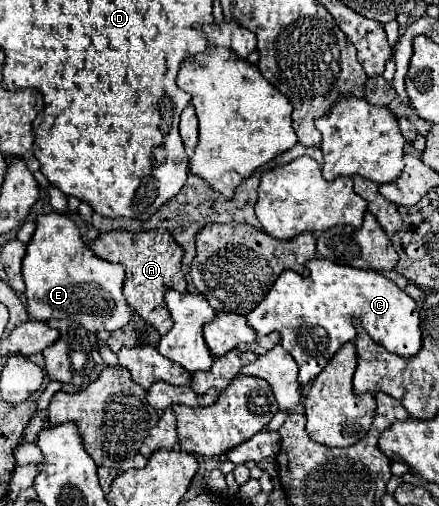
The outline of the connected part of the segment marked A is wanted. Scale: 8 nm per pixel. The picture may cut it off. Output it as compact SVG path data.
M154 229L154 231L144 231L144 233L130 233L130 231L110 231L110 233L100 233L92 245L92 253L100 259L112 261L112 263L122 263L126 267L126 287L124 295L130 303L130 307L146 319L152 327L156 327L162 335L170 331L172 321L170 313L164 305L164 293L166 288L171 288L180 293L187 292L187 282L180 261L182 261L182 247L174 241L174 237L168 231Z

